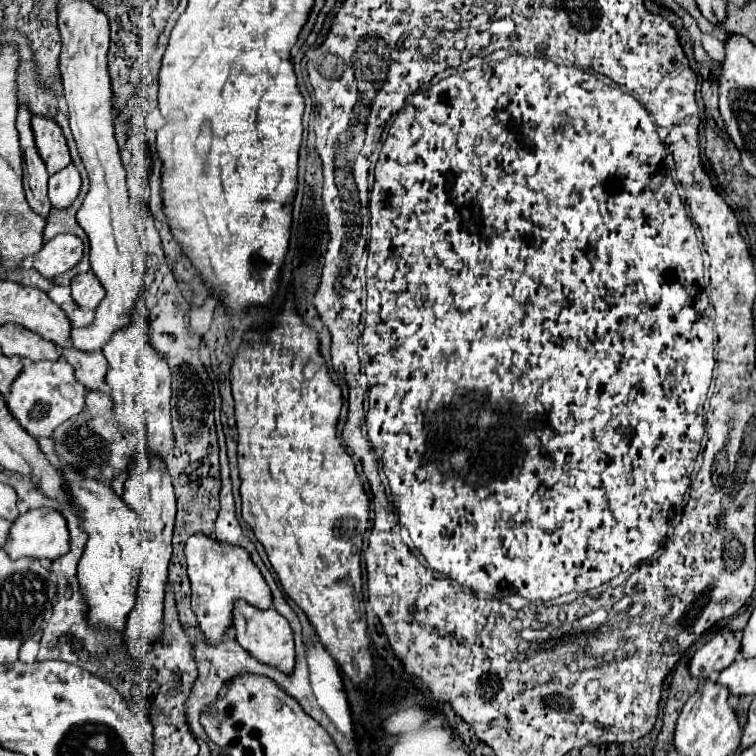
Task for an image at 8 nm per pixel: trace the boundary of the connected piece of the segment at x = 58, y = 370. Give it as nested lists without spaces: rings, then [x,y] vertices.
[[[59,357],[57,361],[27,363],[21,371],[21,377],[17,377],[17,381],[11,387],[7,405],[31,437],[51,437],[61,423],[83,411],[85,393],[85,387],[81,387],[81,383],[77,383],[73,375],[73,367],[65,361],[65,357]]]

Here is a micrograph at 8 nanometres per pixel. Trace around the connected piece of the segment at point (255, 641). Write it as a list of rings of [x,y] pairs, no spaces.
[[[237,601],[235,603],[235,611],[233,611],[233,623],[235,623],[235,631],[237,631],[237,643],[249,651],[251,657],[255,657],[257,661],[275,667],[281,673],[293,673],[295,667],[295,647],[293,647],[293,633],[291,627],[287,623],[285,617],[281,617],[275,609],[255,609],[251,605],[247,605],[245,601]]]

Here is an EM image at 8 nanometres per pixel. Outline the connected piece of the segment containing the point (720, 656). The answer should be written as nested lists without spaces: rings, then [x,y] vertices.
[[[721,631],[707,641],[689,661],[689,671],[699,679],[715,679],[739,655],[739,639],[733,631]]]

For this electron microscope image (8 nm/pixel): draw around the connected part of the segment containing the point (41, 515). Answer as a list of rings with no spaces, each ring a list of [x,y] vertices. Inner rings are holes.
[[[33,509],[27,511],[25,515],[19,515],[19,519],[13,523],[9,539],[3,547],[11,559],[21,559],[21,557],[37,557],[37,559],[57,559],[65,553],[69,553],[69,529],[65,517],[55,511],[55,509]]]

